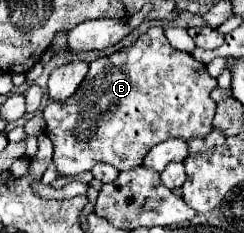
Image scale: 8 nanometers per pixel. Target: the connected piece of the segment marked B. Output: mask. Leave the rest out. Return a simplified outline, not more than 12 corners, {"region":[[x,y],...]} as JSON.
{"region":[[162,27],[48,101],[60,175],[206,135],[216,79]]}

